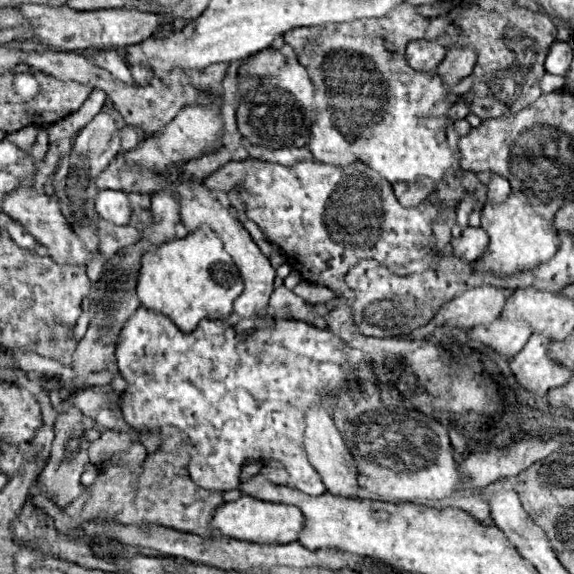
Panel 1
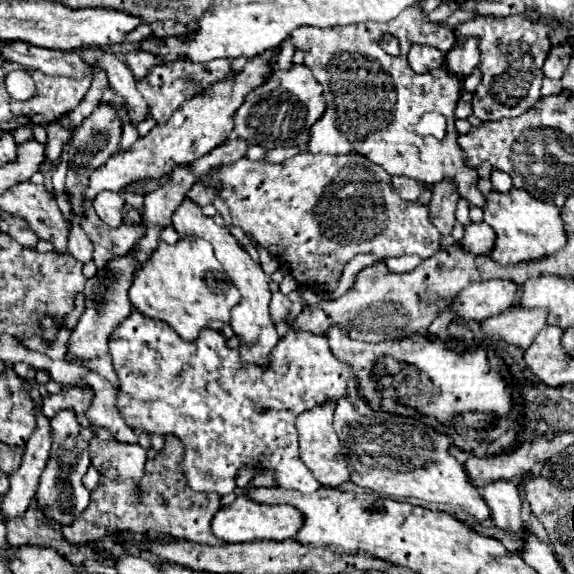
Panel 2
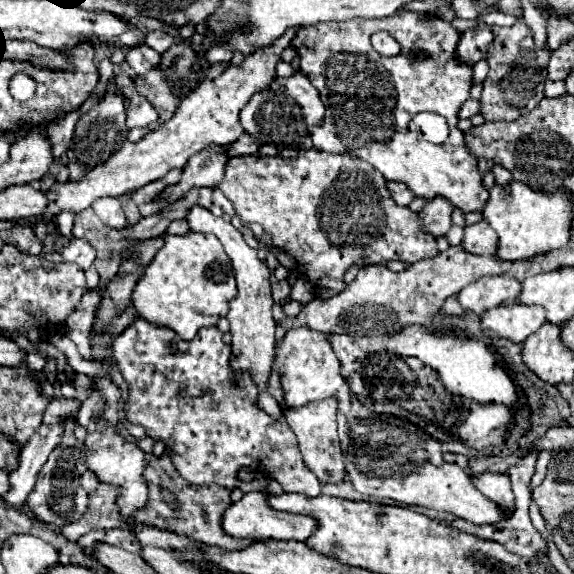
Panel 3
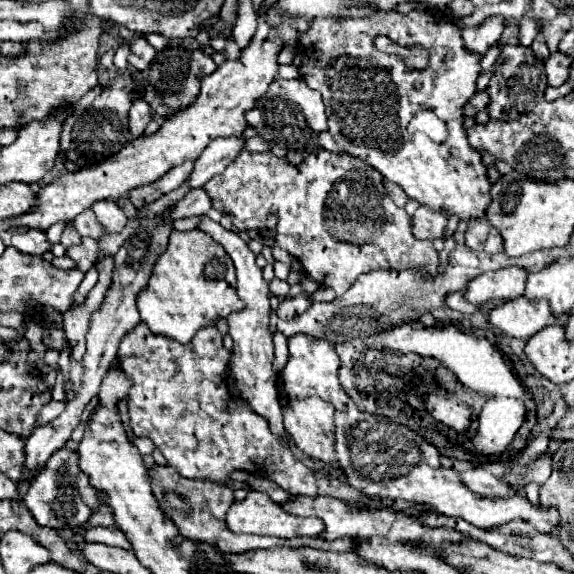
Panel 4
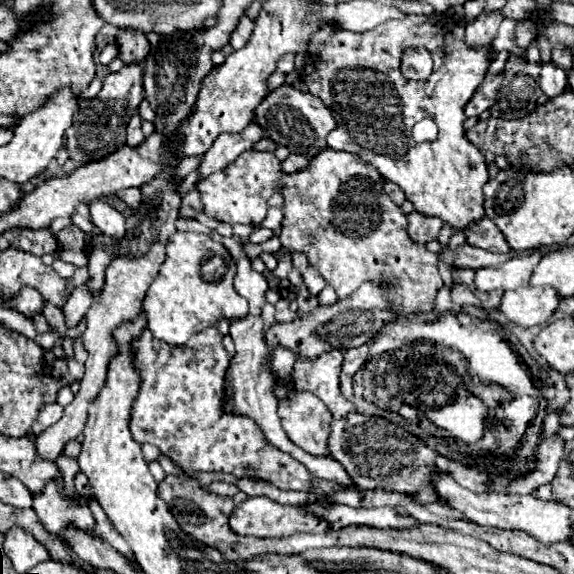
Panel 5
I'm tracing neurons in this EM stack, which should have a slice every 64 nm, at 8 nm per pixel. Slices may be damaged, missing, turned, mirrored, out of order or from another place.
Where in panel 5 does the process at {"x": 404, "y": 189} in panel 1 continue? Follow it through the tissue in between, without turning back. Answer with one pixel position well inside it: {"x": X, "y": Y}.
{"x": 398, "y": 196}

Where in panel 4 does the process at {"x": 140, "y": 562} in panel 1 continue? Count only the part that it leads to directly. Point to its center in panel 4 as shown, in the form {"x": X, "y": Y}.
{"x": 122, "y": 562}

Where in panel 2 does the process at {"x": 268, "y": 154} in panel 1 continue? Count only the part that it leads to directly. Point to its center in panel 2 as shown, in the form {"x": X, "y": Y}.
{"x": 279, "y": 155}

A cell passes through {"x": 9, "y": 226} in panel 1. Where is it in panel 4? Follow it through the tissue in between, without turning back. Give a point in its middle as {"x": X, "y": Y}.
{"x": 29, "y": 241}

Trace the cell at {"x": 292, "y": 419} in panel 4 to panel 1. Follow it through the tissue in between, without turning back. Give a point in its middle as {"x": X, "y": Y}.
{"x": 324, "y": 443}

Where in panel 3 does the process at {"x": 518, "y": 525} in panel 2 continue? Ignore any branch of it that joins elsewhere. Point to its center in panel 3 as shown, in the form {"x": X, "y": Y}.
{"x": 497, "y": 487}

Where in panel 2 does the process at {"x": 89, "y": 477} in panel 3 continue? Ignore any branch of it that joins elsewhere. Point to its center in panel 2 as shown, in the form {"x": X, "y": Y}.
{"x": 92, "y": 479}

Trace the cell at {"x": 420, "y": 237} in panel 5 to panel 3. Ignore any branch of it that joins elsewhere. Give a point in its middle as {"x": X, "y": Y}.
{"x": 436, "y": 218}

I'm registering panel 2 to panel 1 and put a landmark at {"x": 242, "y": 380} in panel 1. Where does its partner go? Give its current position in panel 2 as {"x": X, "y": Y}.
{"x": 247, "y": 389}

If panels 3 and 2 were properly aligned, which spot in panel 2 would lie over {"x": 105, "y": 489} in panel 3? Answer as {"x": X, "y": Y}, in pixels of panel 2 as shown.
{"x": 106, "y": 491}

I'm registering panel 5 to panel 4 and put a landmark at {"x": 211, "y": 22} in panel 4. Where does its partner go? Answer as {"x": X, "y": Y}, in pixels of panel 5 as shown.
{"x": 208, "y": 20}

